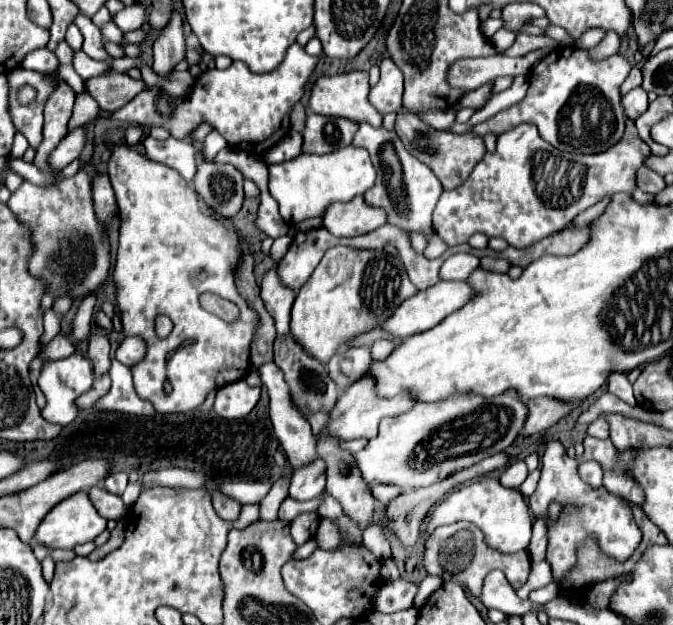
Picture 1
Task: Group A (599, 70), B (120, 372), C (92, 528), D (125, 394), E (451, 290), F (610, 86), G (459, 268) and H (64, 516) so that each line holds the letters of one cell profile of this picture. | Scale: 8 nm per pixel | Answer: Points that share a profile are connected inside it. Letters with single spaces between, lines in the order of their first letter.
A F
B D
C H
E
G

